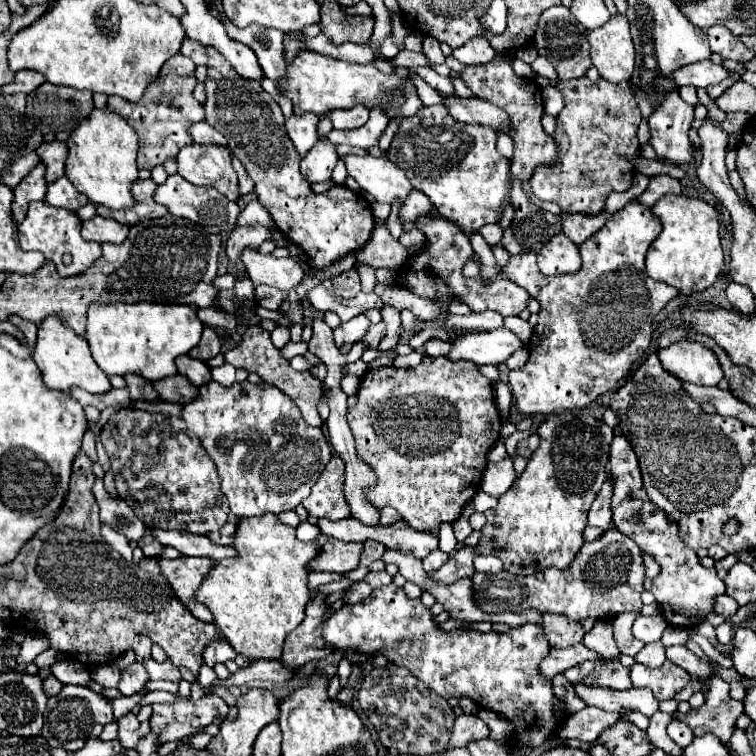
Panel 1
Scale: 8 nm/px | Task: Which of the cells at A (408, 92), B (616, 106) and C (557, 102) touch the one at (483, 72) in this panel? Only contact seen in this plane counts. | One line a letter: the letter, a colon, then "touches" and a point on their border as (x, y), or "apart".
A: apart
B: touches (551, 163)
C: touches (542, 100)

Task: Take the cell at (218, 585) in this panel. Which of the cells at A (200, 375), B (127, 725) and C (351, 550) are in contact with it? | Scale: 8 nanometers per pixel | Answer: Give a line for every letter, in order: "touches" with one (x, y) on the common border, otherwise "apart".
A: apart
B: apart
C: touches (316, 556)

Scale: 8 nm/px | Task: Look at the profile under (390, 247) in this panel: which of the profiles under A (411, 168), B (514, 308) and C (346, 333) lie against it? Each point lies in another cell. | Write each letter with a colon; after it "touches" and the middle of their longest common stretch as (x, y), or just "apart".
A: apart
B: touches (404, 264)
C: apart

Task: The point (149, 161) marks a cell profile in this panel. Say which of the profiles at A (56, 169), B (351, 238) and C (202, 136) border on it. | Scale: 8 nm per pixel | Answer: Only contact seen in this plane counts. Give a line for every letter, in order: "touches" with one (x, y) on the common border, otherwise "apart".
A: apart
B: touches (204, 111)
C: touches (191, 126)

